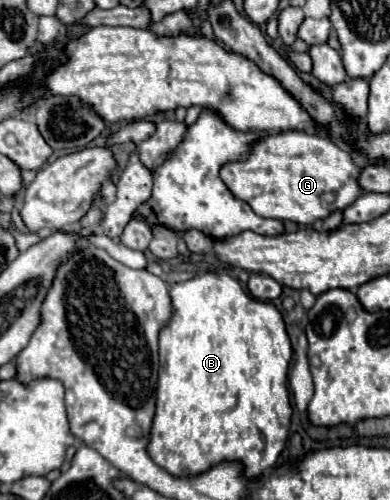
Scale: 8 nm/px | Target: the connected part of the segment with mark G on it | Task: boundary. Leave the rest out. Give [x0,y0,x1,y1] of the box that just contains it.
[221,131,363,225]

